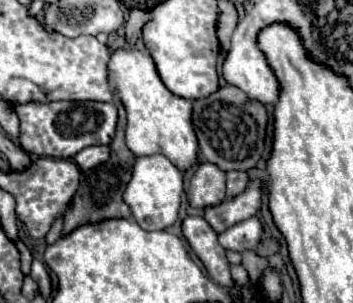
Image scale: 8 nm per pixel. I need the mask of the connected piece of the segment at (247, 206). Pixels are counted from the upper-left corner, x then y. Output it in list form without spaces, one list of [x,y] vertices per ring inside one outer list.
[[[250,182],[250,186],[242,194],[216,206],[208,206],[204,210],[204,218],[216,232],[228,230],[230,226],[256,214],[256,210],[260,208],[260,194],[260,182]]]

